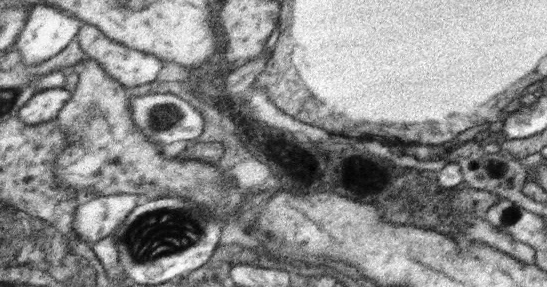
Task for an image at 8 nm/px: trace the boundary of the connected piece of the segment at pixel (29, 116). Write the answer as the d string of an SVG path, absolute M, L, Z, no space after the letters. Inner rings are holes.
M65 87L41 90L19 111L19 117L33 126L56 120L72 97Z

